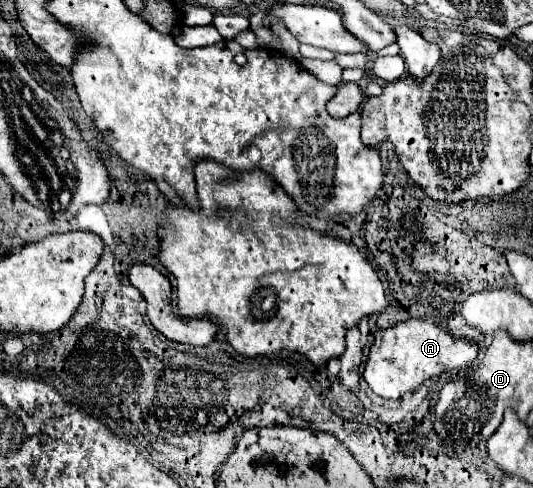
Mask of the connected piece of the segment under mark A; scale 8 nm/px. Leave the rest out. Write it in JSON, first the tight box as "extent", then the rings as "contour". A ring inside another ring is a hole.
{"extent":[363,320,477,400],"contour":[[[407,320],[393,328],[375,332],[363,378],[377,396],[399,400],[407,392],[415,392],[427,378],[441,376],[443,372],[467,370],[475,358],[477,344],[471,338],[453,338],[431,320]]]}

